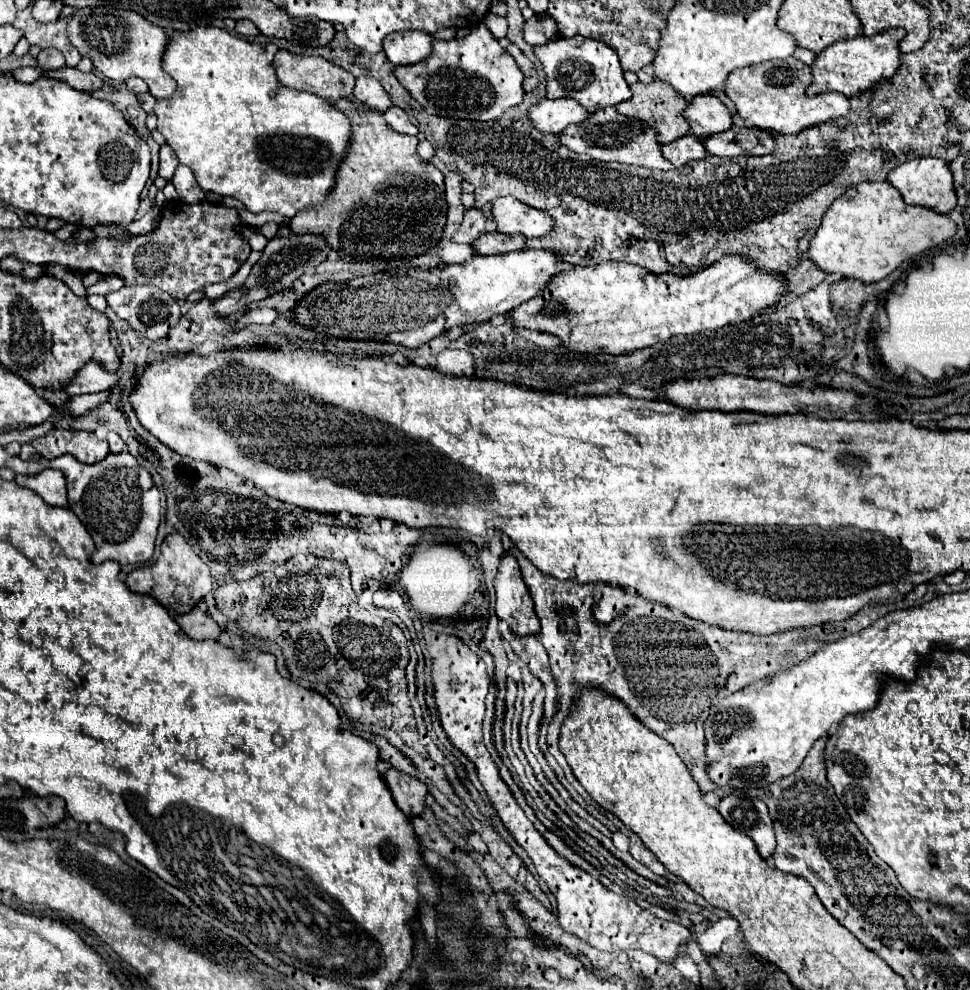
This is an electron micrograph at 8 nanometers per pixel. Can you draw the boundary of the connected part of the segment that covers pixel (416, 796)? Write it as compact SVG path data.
M394 768L384 770L384 772L382 772L382 778L384 778L386 786L390 788L396 806L398 806L406 816L410 816L410 818L420 816L420 812L426 808L424 798L426 798L426 794L428 794L428 788L426 788L420 780L408 776L408 774L404 774L404 772L400 774L400 772L394 770Z

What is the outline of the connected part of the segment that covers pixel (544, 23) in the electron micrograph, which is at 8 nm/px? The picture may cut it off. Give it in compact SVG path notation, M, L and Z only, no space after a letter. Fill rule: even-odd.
M536 14L524 24L524 40L530 46L546 44L550 38L558 36L558 28L548 14Z

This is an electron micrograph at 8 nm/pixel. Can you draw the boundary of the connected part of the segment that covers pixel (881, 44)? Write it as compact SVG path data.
M888 28L876 36L858 36L852 40L840 40L824 48L820 54L816 54L812 68L812 84L808 86L808 96L820 94L820 92L840 92L844 96L856 96L872 84L878 84L882 78L888 78L898 68L898 42L904 38L902 28Z

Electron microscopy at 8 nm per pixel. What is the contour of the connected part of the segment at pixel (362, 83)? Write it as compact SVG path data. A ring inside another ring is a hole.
M370 76L356 78L354 98L360 100L364 106L368 106L374 112L386 112L392 106L388 92L382 88L382 84L378 80L372 80Z

